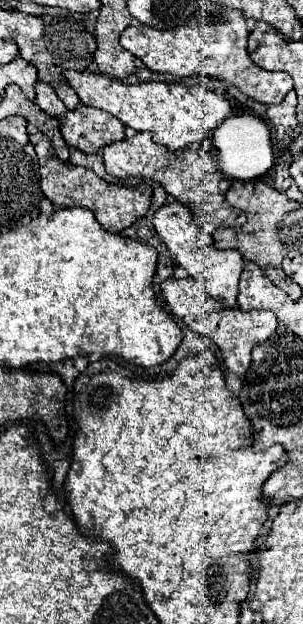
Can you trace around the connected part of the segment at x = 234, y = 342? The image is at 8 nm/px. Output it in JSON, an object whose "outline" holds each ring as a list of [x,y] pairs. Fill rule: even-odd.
{"outline":[[[185,276],[181,280],[169,278],[161,284],[161,292],[165,296],[165,302],[171,310],[171,314],[185,322],[191,330],[195,330],[201,336],[211,338],[223,352],[223,360],[229,372],[243,376],[251,362],[251,350],[265,342],[275,330],[277,330],[277,316],[273,312],[243,312],[239,308],[223,308],[213,296],[203,288],[203,282]]]}

